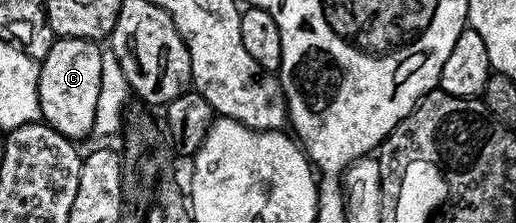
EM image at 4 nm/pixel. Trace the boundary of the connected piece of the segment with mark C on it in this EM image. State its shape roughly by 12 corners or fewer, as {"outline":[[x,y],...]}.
{"outline":[[86,38],[40,62],[40,113],[68,139],[93,133],[103,76]]}

